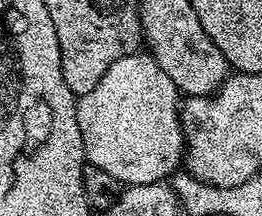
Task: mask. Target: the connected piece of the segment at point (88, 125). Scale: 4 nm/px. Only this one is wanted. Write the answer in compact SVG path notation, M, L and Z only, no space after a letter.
M134 53L119 57L91 93L77 100L79 133L83 137L83 149L88 166L103 169L125 187L151 185L168 180L182 166L185 153L185 135L181 132L179 92L175 81L159 69L153 56L148 53Z

